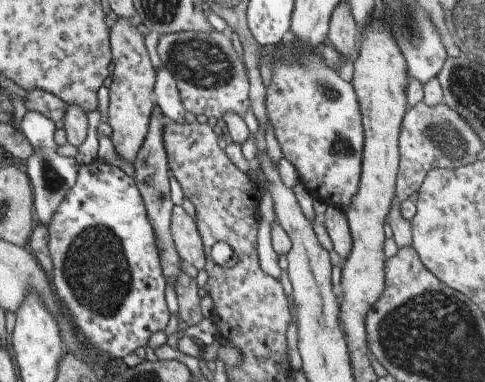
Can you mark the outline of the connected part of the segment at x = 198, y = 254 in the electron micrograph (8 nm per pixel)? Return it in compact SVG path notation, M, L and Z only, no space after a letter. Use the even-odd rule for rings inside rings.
M174 206L170 213L170 232L175 252L184 265L191 265L197 271L205 268L204 250L195 222L180 206Z

